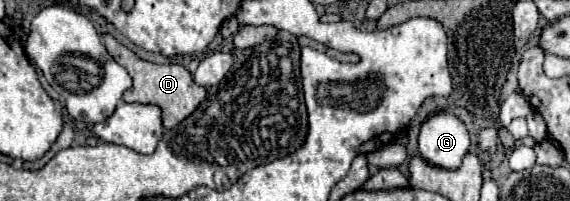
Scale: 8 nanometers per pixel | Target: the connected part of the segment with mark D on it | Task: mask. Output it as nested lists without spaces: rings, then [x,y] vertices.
[[[103,36],[103,44],[107,52],[129,72],[133,78],[133,86],[125,92],[123,100],[125,102],[141,102],[141,104],[157,104],[161,108],[161,118],[163,118],[163,128],[171,130],[177,126],[181,120],[185,120],[199,104],[205,100],[205,88],[197,86],[193,82],[193,76],[187,72],[185,66],[181,64],[151,64],[141,58],[137,58],[129,48],[119,44],[113,36]]]

